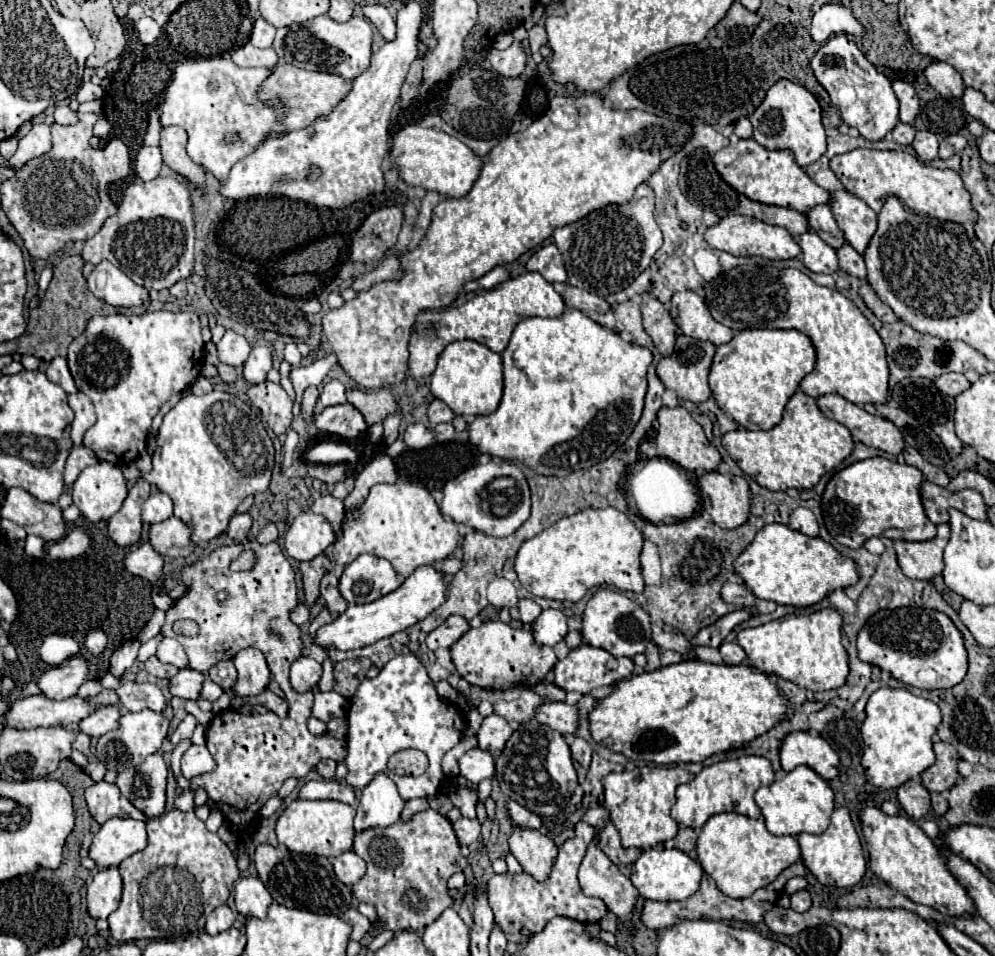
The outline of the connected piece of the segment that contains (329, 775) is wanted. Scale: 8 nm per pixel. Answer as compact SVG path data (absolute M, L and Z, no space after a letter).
M320 760L316 764L316 770L318 770L318 774L324 780L332 780L334 778L334 770L336 770L336 762L332 762L332 760Z

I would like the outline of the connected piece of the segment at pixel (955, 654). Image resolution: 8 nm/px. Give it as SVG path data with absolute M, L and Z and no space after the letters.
M896 608L872 614L858 632L858 658L880 670L888 670L896 680L922 688L952 688L960 684L968 670L968 654L962 634L952 620L930 608Z

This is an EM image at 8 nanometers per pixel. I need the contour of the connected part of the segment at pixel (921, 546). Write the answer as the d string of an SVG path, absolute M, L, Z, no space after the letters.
M938 524L938 532L932 540L924 542L904 542L898 540L894 542L898 566L908 578L914 580L932 580L936 574L942 572L944 562L942 554L950 538L950 526L948 524Z

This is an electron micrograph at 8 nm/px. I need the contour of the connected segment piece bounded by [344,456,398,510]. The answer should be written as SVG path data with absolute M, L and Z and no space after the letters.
M378 456L378 458L374 458L374 460L356 476L354 490L344 498L346 510L354 510L356 506L360 506L360 504L366 500L368 490L370 490L374 484L380 484L380 482L394 484L396 478L398 478L398 474L396 474L396 466L394 466L392 458L388 458L388 456Z

